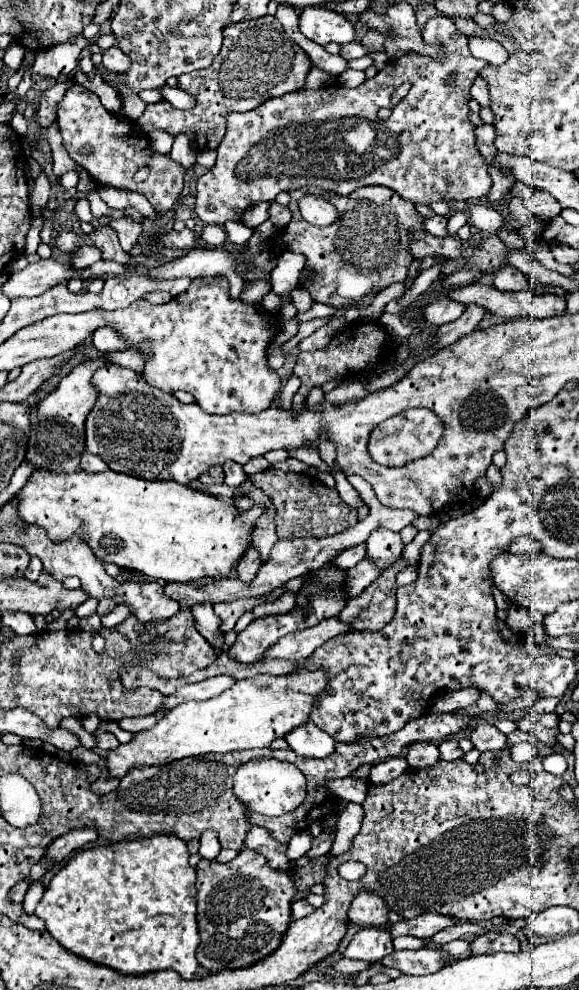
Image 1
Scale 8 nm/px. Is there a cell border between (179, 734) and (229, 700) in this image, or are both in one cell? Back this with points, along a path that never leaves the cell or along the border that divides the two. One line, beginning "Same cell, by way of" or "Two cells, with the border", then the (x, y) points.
Same cell, by way of (180, 733)

